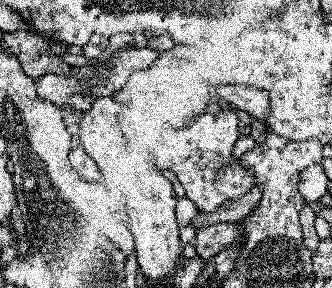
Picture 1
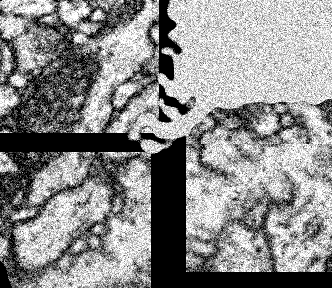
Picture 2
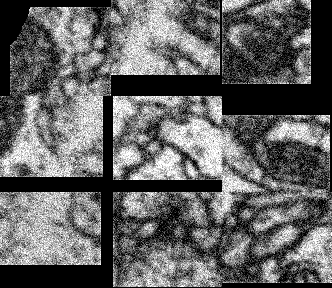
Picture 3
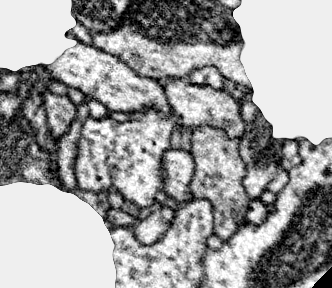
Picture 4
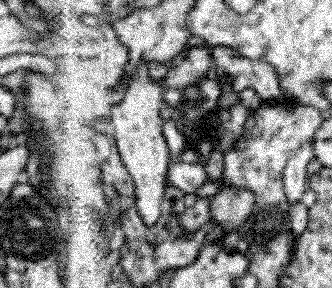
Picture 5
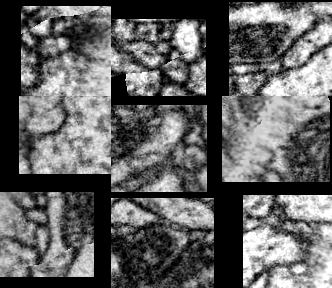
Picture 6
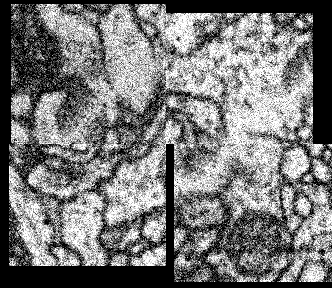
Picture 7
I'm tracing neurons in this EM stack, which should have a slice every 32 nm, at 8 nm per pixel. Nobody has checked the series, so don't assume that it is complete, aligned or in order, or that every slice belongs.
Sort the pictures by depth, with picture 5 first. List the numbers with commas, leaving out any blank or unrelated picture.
5, 6, 3, 7, 1, 4, 2

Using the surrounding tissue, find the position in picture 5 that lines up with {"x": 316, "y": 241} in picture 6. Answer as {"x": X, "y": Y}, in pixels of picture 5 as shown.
{"x": 143, "y": 72}

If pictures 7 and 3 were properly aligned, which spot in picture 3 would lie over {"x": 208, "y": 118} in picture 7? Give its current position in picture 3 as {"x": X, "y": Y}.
{"x": 88, "y": 218}

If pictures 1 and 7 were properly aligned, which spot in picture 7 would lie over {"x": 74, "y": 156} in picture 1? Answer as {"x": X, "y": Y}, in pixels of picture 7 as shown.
{"x": 59, "y": 249}

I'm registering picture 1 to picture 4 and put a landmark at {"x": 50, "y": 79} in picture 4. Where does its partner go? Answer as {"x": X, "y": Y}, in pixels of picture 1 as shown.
{"x": 189, "y": 267}

